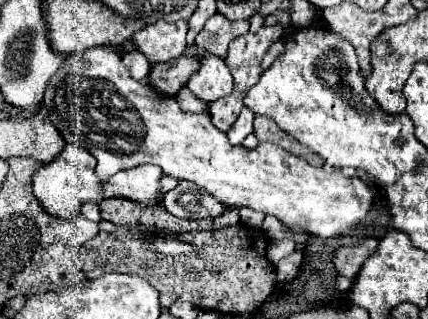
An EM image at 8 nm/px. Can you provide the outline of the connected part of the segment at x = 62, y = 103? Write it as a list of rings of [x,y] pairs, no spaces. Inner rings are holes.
[[[98,46],[82,54],[68,56],[64,66],[54,74],[54,78],[50,78],[42,104],[48,108],[50,120],[62,134],[64,142],[88,148],[88,152],[98,160],[98,178],[110,178],[120,170],[136,168],[146,162],[156,164],[164,174],[178,180],[190,180],[228,206],[248,206],[262,214],[272,214],[282,224],[308,228],[320,238],[338,238],[350,232],[350,228],[354,228],[372,206],[372,190],[356,176],[344,176],[340,170],[328,172],[324,168],[310,166],[306,160],[272,142],[258,142],[254,148],[246,148],[242,144],[234,146],[226,134],[210,122],[208,110],[182,112],[174,96],[166,96],[152,86],[134,80],[122,64],[116,48]]]

